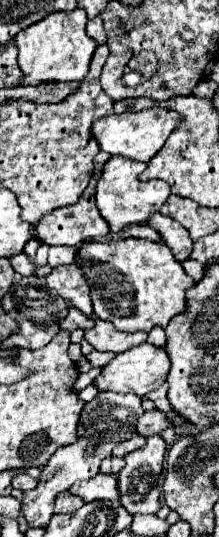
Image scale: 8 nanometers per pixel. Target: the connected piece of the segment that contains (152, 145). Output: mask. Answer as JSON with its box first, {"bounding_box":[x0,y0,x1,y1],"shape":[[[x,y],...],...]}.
{"bounding_box":[93,107,183,163],"shape":[[[151,107],[151,109],[139,111],[139,113],[121,113],[121,115],[101,117],[93,125],[93,135],[99,141],[101,151],[147,163],[165,145],[167,137],[173,133],[173,129],[181,121],[183,121],[183,117],[175,111],[169,111],[163,107]]]}

